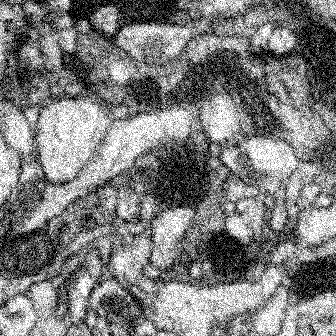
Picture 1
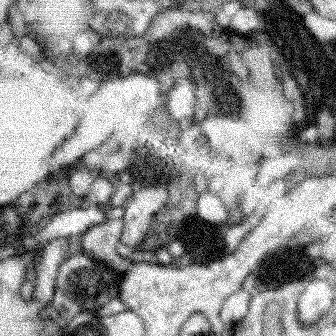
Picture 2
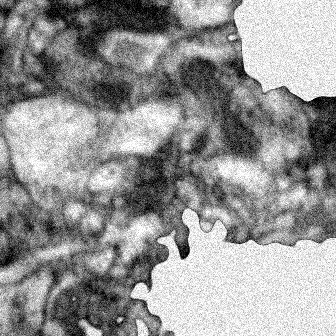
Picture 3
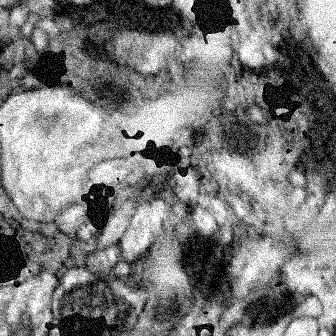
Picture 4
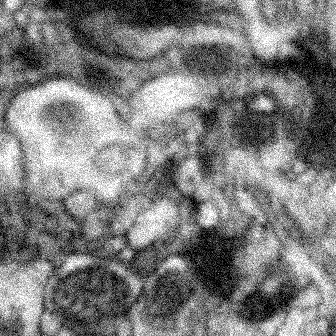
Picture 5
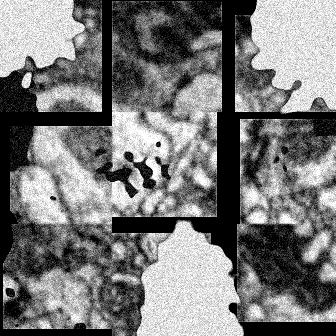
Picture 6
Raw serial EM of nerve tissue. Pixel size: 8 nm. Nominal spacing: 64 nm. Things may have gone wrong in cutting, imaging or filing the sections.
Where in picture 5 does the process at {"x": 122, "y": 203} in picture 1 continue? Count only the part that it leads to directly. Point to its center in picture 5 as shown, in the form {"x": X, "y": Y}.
{"x": 96, "y": 225}

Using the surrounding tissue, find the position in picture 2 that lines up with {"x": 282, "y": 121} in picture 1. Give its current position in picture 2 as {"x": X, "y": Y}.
{"x": 243, "y": 100}

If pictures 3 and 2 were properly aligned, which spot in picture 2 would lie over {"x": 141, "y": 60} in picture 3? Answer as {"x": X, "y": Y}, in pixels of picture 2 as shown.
{"x": 131, "y": 28}

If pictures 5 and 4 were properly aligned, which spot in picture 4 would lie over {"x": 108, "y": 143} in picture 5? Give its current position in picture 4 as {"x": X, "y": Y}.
{"x": 106, "y": 158}

